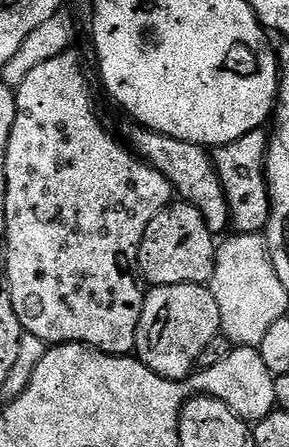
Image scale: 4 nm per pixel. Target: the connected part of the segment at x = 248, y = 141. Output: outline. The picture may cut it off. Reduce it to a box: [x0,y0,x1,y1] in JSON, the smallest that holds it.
[212,127,272,234]

